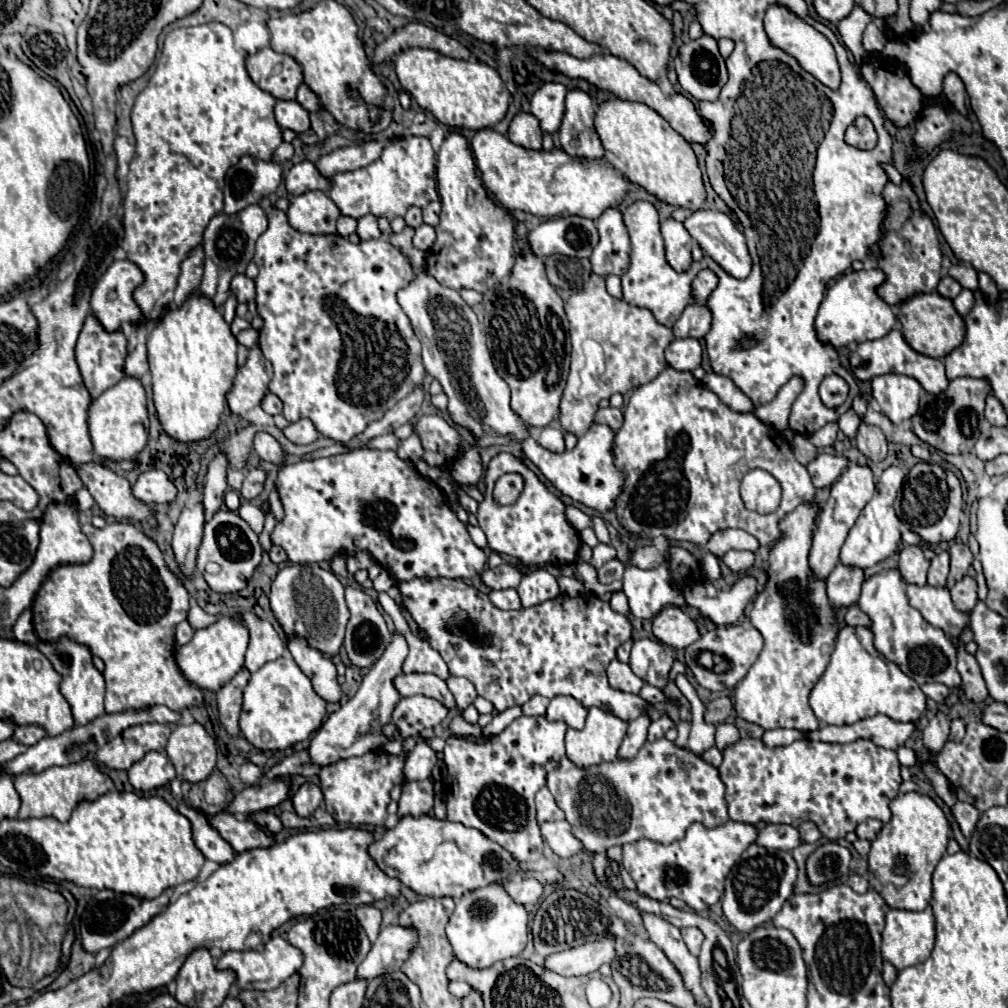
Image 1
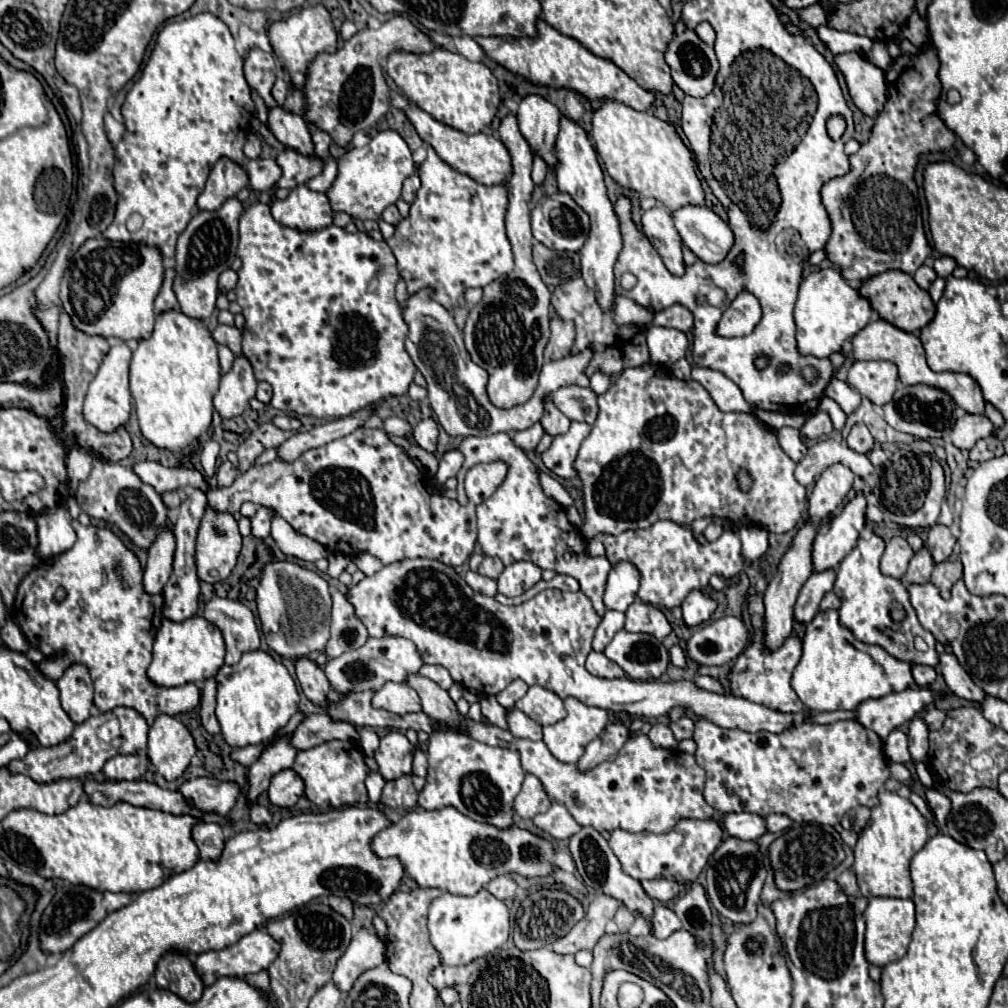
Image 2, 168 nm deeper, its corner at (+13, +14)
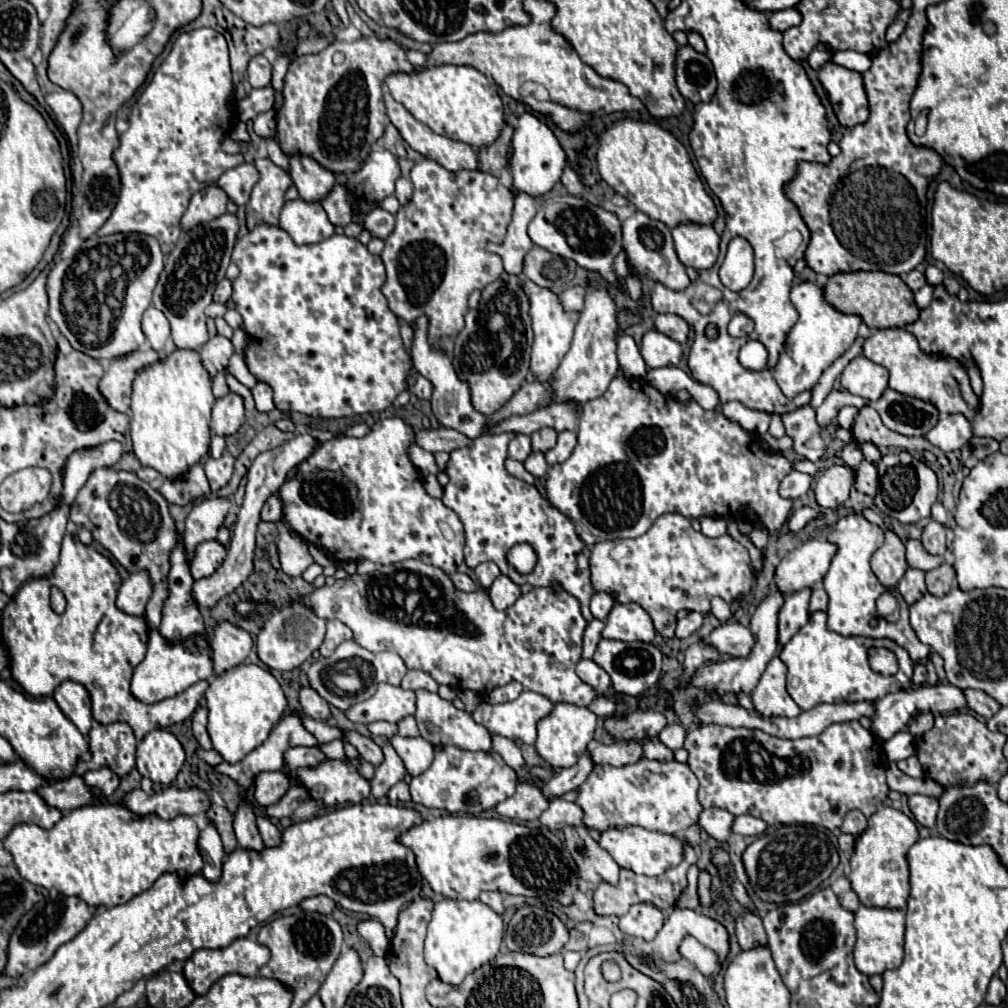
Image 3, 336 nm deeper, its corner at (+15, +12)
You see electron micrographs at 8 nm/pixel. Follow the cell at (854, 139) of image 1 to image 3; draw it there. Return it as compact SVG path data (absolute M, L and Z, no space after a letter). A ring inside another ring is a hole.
M827 62L819 70L819 82L841 126L853 128L867 120L869 104L865 100L865 88L861 88L859 72Z

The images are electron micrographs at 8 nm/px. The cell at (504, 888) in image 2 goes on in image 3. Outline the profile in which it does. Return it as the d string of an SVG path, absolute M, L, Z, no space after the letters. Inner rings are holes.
M481 892L479 900L493 908L497 914L503 914L503 896L499 892Z

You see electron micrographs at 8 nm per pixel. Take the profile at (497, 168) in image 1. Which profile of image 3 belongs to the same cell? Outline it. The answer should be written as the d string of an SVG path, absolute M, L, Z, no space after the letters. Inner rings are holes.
M385 88L385 106L387 106L387 116L389 116L391 124L399 130L399 134L403 136L403 140L405 140L413 150L417 150L419 154L423 154L425 158L431 158L431 160L439 162L441 166L445 166L447 170L453 170L453 172L459 170L459 168L465 168L465 170L479 168L477 150L475 150L475 148L471 148L469 144L463 144L463 142L455 142L455 140L451 140L451 138L447 138L447 136L435 134L429 126L425 126L425 124L421 124L419 120L415 120L415 118L405 110L403 104L395 102L393 96L391 96L391 92L389 92L387 88Z

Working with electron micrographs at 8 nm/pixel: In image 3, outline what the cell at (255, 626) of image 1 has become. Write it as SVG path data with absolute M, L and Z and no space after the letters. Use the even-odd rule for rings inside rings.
M223 622L215 628L215 634L211 638L211 650L213 650L213 666L215 672L227 672L249 656L253 646L251 636L241 630L239 626L233 626L229 622Z

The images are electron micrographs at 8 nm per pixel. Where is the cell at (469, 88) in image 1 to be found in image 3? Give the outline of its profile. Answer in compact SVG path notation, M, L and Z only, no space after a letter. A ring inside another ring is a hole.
M443 64L443 66L433 66L433 68L427 68L427 70L421 70L421 72L413 72L413 74L399 72L399 74L387 76L385 84L387 84L391 96L399 104L403 104L419 122L423 122L425 126L429 126L433 132L437 132L441 136L465 142L473 148L483 148L483 146L493 144L501 134L503 104L501 104L501 98L497 94L497 86L491 80L487 80L479 70L475 70L471 66Z

